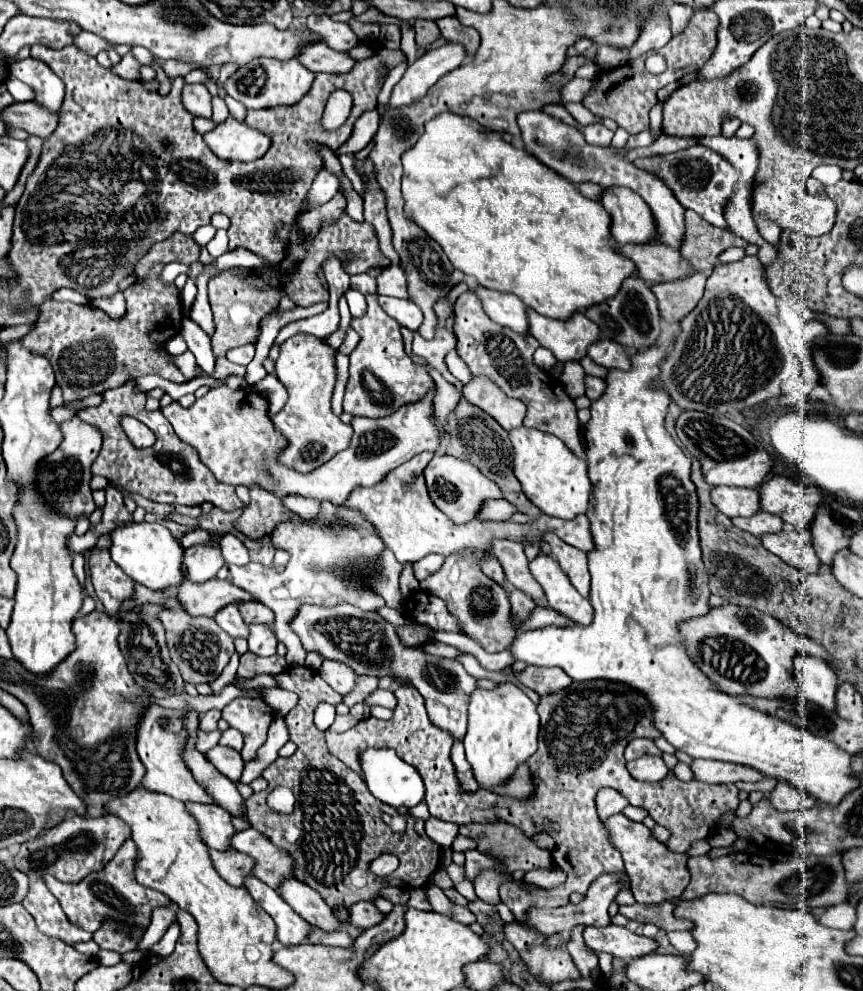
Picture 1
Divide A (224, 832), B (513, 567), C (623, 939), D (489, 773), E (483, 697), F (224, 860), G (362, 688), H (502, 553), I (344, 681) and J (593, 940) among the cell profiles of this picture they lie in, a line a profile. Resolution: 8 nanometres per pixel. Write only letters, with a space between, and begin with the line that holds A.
A
B H
C J
D E
F
G
I

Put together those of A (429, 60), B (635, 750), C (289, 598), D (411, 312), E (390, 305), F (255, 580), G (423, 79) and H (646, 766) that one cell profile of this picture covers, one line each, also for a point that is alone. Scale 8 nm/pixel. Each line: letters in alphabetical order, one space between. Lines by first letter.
A G
B
C F
D E
H

